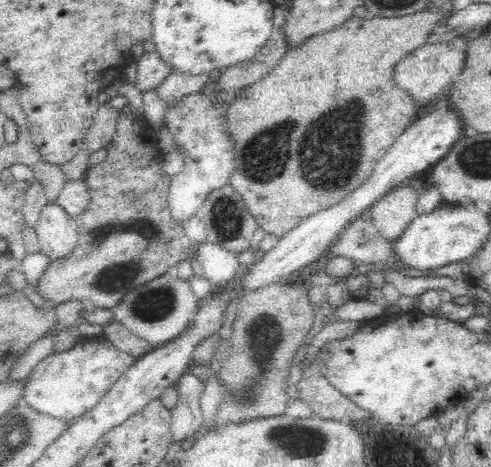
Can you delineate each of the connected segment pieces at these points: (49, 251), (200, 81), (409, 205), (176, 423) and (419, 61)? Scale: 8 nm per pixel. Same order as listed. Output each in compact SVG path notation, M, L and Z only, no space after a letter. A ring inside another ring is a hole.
M56 201L47 203L44 206L38 222L35 224L37 239L40 245L40 252L48 256L50 262L68 256L72 249L76 246L79 234L77 233L77 224L74 217L69 215L59 206Z
M174 70L157 87L158 97L165 104L182 101L186 96L202 92L213 82L214 77L210 75L192 76Z
M407 183L388 191L367 211L384 239L394 242L419 215L419 194Z
M188 368L174 386L179 395L177 405L170 410L170 431L174 443L181 444L184 439L196 437L203 431L199 398L205 385L195 372L195 369Z
M454 41L437 44L426 43L415 48L408 56L398 61L398 66L394 68L392 83L396 87L404 89L420 107L425 107L436 98L441 97L442 94L447 94L464 70L464 59L467 55L466 51L456 49Z

